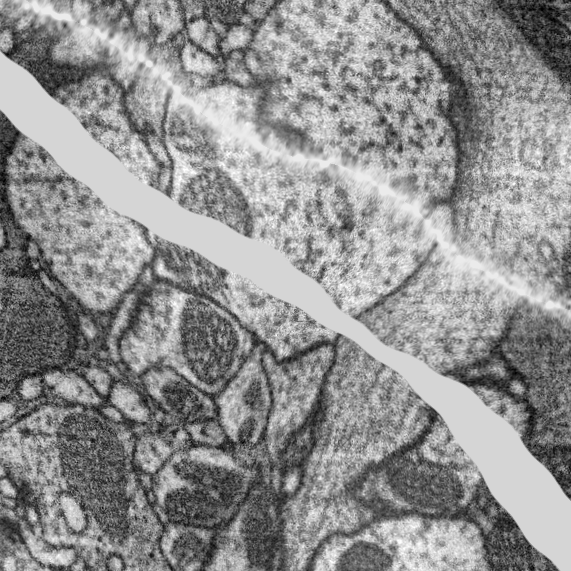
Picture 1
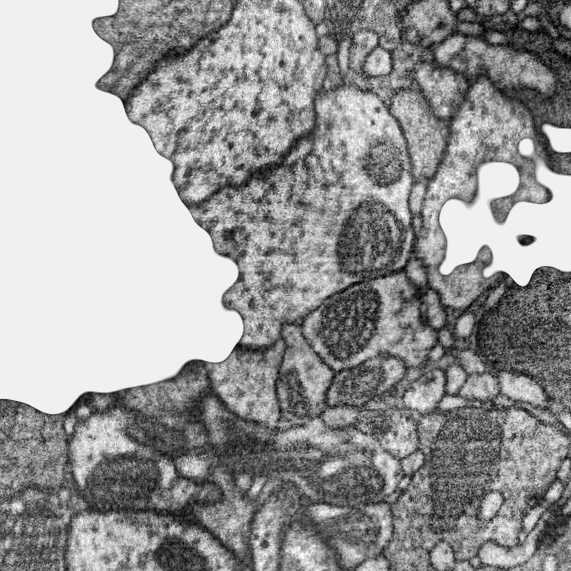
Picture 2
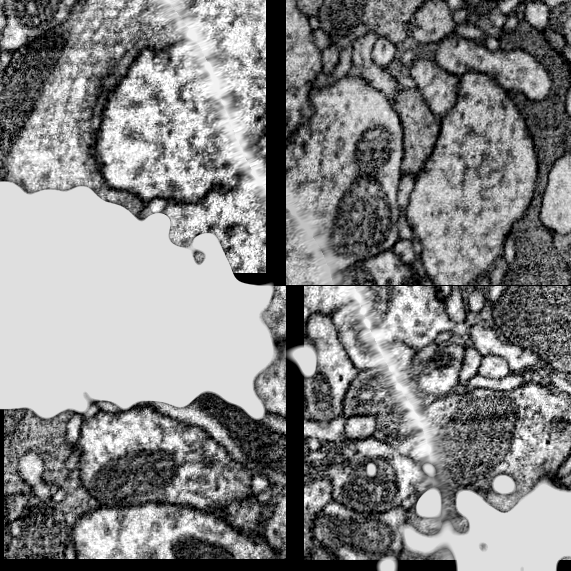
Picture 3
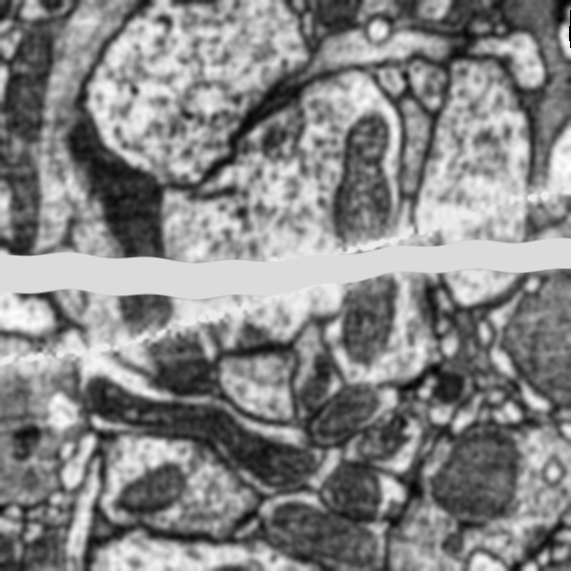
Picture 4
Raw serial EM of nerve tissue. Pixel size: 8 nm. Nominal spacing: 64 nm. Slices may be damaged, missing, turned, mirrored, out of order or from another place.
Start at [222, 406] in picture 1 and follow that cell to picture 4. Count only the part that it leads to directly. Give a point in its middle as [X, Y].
[317, 381]

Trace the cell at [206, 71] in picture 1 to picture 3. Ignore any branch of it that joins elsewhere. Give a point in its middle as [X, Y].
[383, 54]

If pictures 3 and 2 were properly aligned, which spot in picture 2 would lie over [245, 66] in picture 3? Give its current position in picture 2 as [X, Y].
[275, 81]

